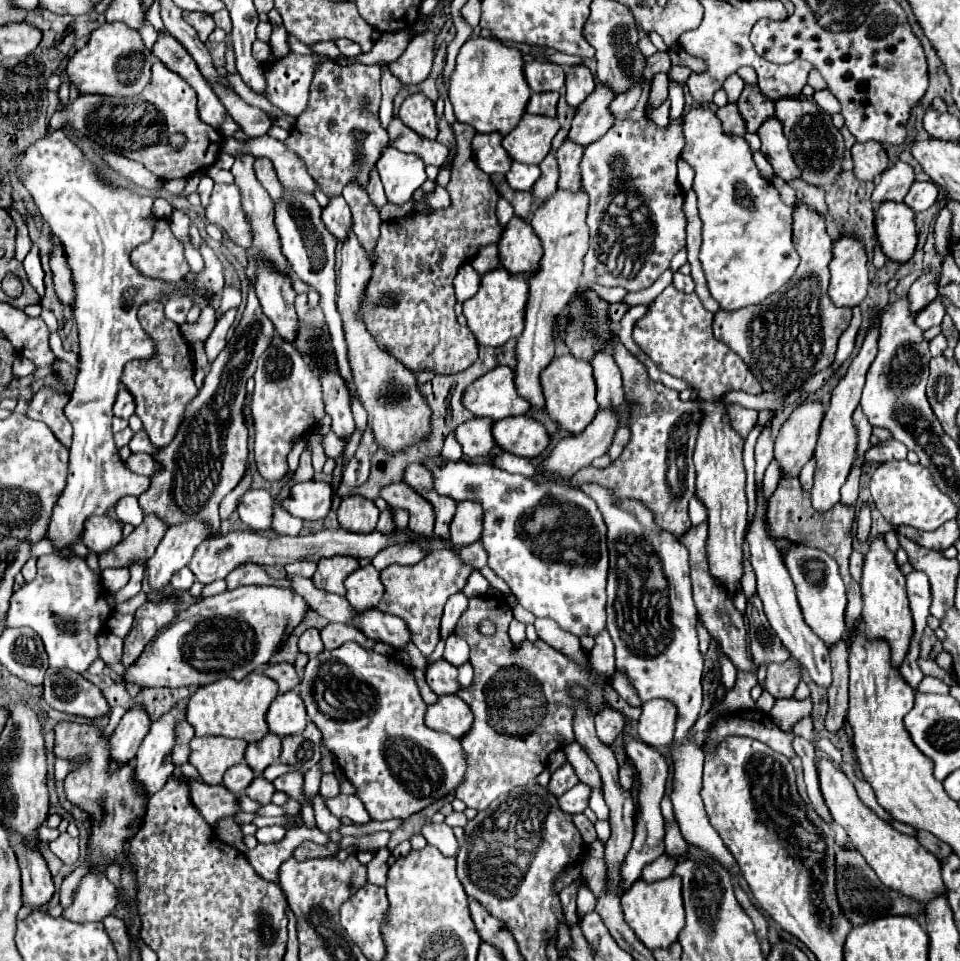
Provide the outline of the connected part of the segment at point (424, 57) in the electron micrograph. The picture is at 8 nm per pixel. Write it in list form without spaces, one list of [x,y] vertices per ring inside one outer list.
[[[444,16],[430,18],[428,32],[424,36],[412,38],[406,52],[396,62],[390,62],[390,72],[394,76],[398,76],[402,80],[402,84],[406,84],[406,86],[420,84],[422,80],[428,78],[432,60],[434,60],[434,50],[432,50],[434,36],[442,24],[444,24]]]

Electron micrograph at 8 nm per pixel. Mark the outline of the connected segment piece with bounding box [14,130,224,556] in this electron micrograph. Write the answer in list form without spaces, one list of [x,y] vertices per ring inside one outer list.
[[[62,130],[46,134],[44,138],[30,144],[20,156],[14,156],[14,168],[16,168],[16,178],[32,194],[36,206],[40,208],[40,214],[44,216],[44,220],[50,224],[52,232],[60,240],[64,248],[66,264],[70,266],[70,272],[72,272],[72,284],[74,284],[74,320],[78,324],[78,336],[80,336],[80,370],[78,370],[74,392],[64,410],[66,418],[70,420],[74,428],[74,438],[70,446],[68,484],[54,506],[52,522],[46,534],[46,538],[54,544],[56,554],[68,556],[70,548],[82,540],[84,524],[90,516],[102,516],[124,494],[140,496],[142,492],[150,488],[150,476],[140,476],[140,474],[130,472],[126,464],[120,460],[118,448],[112,440],[112,404],[120,388],[122,368],[130,360],[150,359],[155,350],[152,339],[144,332],[136,318],[138,308],[150,300],[164,300],[166,296],[176,296],[184,292],[190,292],[192,302],[198,308],[204,308],[208,306],[208,298],[214,296],[216,292],[222,292],[224,288],[224,266],[214,254],[214,250],[206,242],[202,242],[200,254],[204,258],[204,268],[198,274],[190,272],[178,284],[168,284],[164,280],[146,278],[144,274],[140,274],[132,266],[130,254],[138,244],[148,242],[154,234],[156,216],[152,210],[152,198],[136,196],[130,190],[120,190],[120,188],[102,184],[94,174],[94,166],[82,156],[80,148]]]

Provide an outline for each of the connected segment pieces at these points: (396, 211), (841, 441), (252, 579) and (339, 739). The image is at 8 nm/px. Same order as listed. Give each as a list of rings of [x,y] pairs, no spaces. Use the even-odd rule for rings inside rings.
[[[414,198],[408,200],[406,204],[402,204],[402,206],[394,206],[392,202],[386,202],[386,204],[380,208],[380,216],[382,216],[382,220],[392,220],[392,218],[406,216],[406,214],[414,212],[414,204],[416,204]]]
[[[872,320],[868,336],[864,338],[864,344],[860,348],[860,352],[852,358],[848,372],[844,374],[844,378],[838,382],[838,386],[832,390],[832,400],[828,404],[828,410],[822,418],[822,426],[820,426],[820,436],[818,436],[818,444],[814,450],[814,460],[816,460],[816,472],[814,472],[814,488],[810,492],[812,496],[812,508],[818,512],[828,512],[834,504],[838,504],[840,500],[840,488],[846,482],[846,476],[854,464],[854,454],[856,454],[856,430],[852,424],[852,412],[856,410],[858,402],[860,402],[860,394],[864,388],[864,378],[868,372],[870,362],[874,360],[876,354],[876,342],[878,342],[878,320]]]
[[[244,564],[236,570],[232,570],[228,576],[226,576],[226,584],[228,584],[228,590],[234,590],[238,586],[246,585],[275,585],[288,588],[293,591],[291,582],[282,578],[279,580],[272,580],[262,566],[258,564]]]
[[[346,642],[334,650],[322,650],[308,660],[302,672],[300,698],[304,700],[308,718],[322,732],[322,744],[336,758],[372,820],[408,818],[448,792],[454,792],[454,786],[462,782],[466,762],[460,742],[424,724],[426,704],[420,698],[414,676],[410,668],[394,656],[376,654],[356,642]]]

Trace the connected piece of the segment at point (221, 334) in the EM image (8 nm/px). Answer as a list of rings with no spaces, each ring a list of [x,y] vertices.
[[[237,308],[229,309],[226,311],[226,314],[216,322],[216,328],[212,330],[210,338],[206,340],[206,356],[208,356],[208,362],[212,362],[225,348],[228,328],[234,324],[236,314]]]

